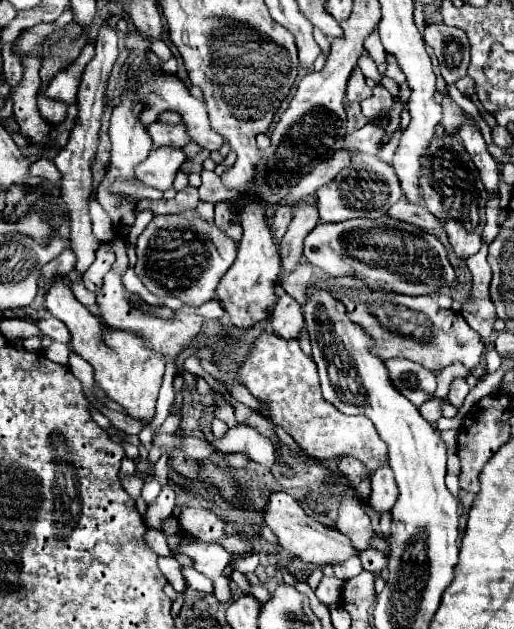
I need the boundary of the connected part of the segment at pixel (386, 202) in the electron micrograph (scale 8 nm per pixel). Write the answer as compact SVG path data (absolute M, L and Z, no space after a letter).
M352 151L350 163L344 167L344 171L338 173L330 183L322 185L316 191L316 195L318 195L320 221L336 223L354 217L368 217L368 219L382 217L402 197L402 189L392 165L382 161L378 155Z

